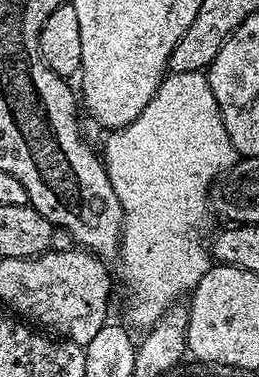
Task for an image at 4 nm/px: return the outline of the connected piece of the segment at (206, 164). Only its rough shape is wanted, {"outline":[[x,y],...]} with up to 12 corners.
{"outline":[[169,73],[102,150],[128,318],[214,265],[212,183],[238,161],[207,73]]}

